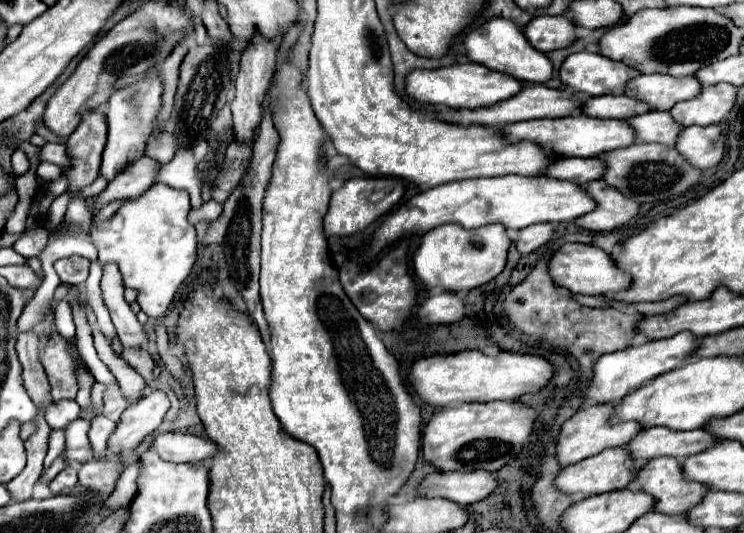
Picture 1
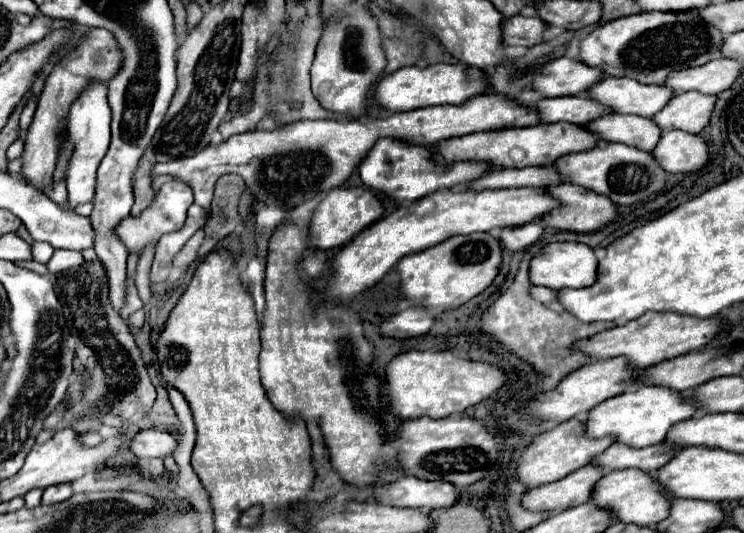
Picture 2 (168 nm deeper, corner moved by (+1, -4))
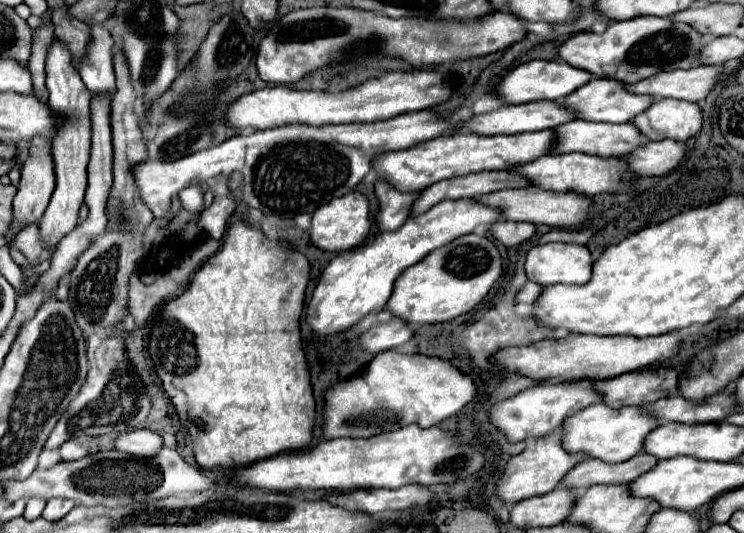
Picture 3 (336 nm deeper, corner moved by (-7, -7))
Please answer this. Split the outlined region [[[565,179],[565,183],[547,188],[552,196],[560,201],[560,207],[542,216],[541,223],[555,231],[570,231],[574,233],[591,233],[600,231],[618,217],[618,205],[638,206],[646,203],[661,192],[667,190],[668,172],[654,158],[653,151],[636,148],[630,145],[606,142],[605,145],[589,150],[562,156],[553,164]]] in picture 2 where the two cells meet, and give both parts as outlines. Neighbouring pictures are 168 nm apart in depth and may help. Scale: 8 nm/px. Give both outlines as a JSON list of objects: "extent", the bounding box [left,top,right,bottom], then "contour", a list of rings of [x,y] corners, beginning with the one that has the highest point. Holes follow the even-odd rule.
[{"extent":[553,142,668,206],"contour":[[[606,142],[605,145],[589,150],[562,156],[553,164],[565,179],[565,183],[589,188],[598,194],[608,196],[620,206],[638,206],[646,203],[667,190],[668,172],[654,158],[653,151],[630,145]]]},{"extent":[541,183,618,233],"contour":[[[563,183],[547,188],[552,196],[560,201],[560,207],[542,216],[541,223],[555,231],[570,231],[574,233],[591,233],[600,231],[618,217],[618,205],[608,196],[598,194],[576,184]]]}]

